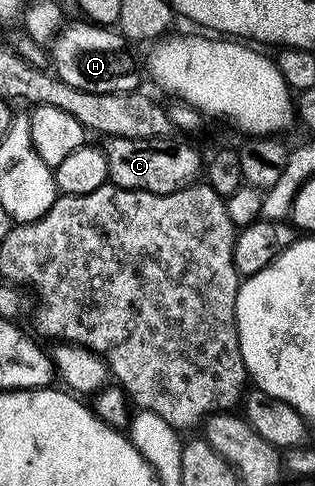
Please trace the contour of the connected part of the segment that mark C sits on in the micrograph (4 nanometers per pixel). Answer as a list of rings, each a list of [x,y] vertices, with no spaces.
[[[106,138],[103,150],[107,157],[108,182],[114,187],[170,195],[198,182],[203,171],[203,155],[189,143],[173,143],[168,139]]]

